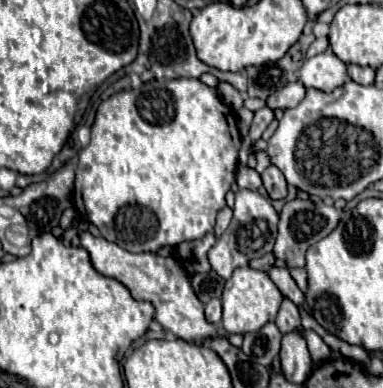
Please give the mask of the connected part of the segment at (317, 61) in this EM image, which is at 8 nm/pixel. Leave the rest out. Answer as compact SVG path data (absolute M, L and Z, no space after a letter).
M327 48L301 66L301 78L305 88L315 88L321 92L333 92L347 80L347 66Z

